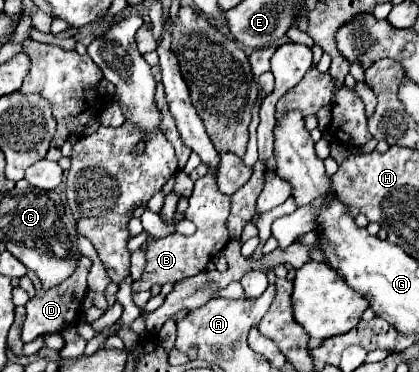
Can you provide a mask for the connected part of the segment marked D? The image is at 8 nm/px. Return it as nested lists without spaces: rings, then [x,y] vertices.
[[[80,256],[78,266],[72,272],[72,276],[66,278],[64,282],[60,282],[58,286],[54,286],[52,290],[44,290],[44,286],[40,286],[40,280],[36,276],[32,278],[32,282],[36,284],[36,294],[26,304],[26,322],[24,322],[24,328],[22,328],[22,342],[32,342],[36,336],[42,336],[42,334],[62,332],[66,326],[76,324],[80,320],[82,300],[88,292],[86,276],[88,276],[90,266],[92,266],[92,260],[86,258],[86,256]]]

